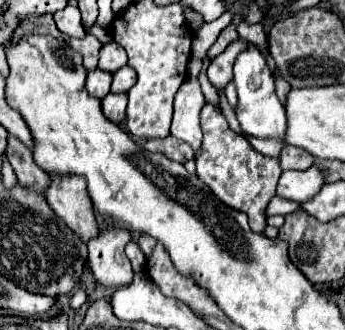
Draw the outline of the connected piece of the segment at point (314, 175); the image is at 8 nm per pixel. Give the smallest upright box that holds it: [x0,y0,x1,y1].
[277,165,325,202]

